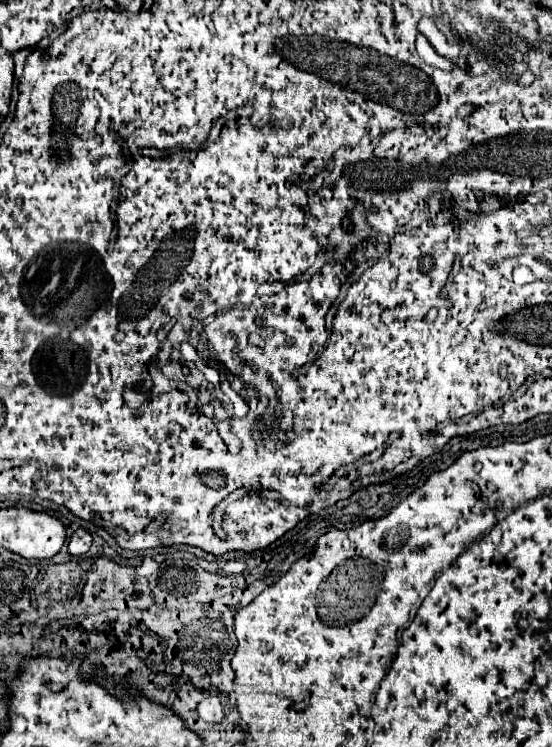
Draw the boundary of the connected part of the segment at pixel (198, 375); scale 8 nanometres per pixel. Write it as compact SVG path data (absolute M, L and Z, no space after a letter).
M193 363L186 364L189 368L189 374L186 376L185 381L193 387L200 388L204 381L204 375L201 371L197 370Z

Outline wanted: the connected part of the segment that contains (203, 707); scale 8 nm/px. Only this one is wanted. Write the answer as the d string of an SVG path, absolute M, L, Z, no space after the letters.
M207 697L207 699L203 699L203 701L199 703L199 715L201 715L201 719L211 721L211 723L221 723L223 717L225 717L223 707L221 707L221 703L219 703L217 697Z

